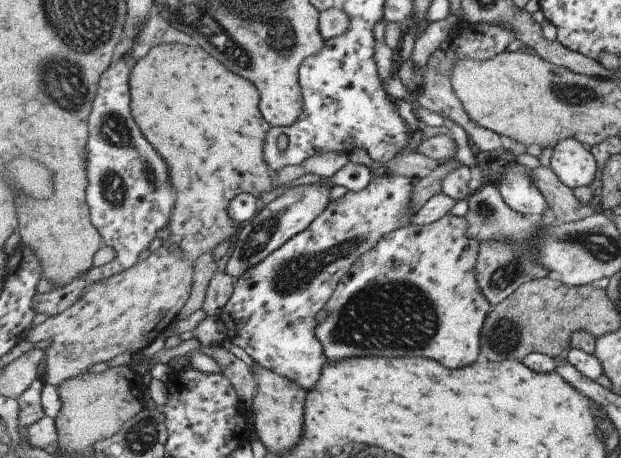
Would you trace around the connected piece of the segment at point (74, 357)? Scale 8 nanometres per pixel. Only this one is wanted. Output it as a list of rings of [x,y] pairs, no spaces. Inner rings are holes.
[[[164,43],[151,48],[152,51],[138,61],[138,65],[134,67],[134,73],[130,75],[130,90],[132,93],[132,113],[134,117],[138,117],[138,125],[142,125],[142,131],[146,133],[146,137],[150,137],[150,143],[158,152],[161,153],[162,158],[170,165],[171,175],[178,191],[177,205],[174,209],[169,225],[169,237],[160,243],[160,248],[152,254],[147,255],[137,265],[129,268],[126,272],[111,276],[110,278],[95,282],[92,284],[87,293],[78,301],[72,308],[66,309],[64,313],[47,318],[40,324],[34,326],[26,337],[27,341],[32,343],[42,343],[50,339],[51,344],[46,349],[47,370],[46,383],[55,385],[57,388],[70,379],[84,376],[87,373],[87,368],[94,364],[112,361],[114,357],[122,355],[122,353],[130,354],[138,353],[146,350],[150,345],[153,345],[161,336],[166,333],[168,327],[176,321],[176,315],[182,311],[184,305],[190,300],[190,293],[193,291],[194,277],[195,277],[195,262],[205,255],[216,249],[222,241],[226,241],[234,233],[240,232],[236,228],[229,217],[228,205],[242,193],[254,195],[259,199],[260,193],[270,192],[272,189],[272,181],[276,177],[276,171],[270,169],[269,163],[265,161],[265,142],[272,131],[272,125],[266,121],[264,115],[261,113],[260,103],[261,94],[258,92],[257,86],[251,83],[248,79],[232,73],[230,69],[226,69],[218,59],[214,59],[206,49],[202,47],[188,47],[185,44]]]

